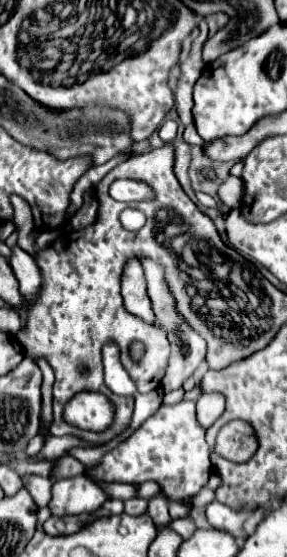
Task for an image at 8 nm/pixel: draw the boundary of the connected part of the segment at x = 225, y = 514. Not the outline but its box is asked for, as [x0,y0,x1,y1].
[207,501,256,539]

